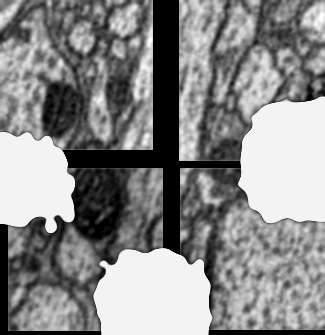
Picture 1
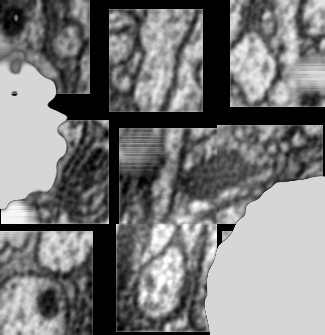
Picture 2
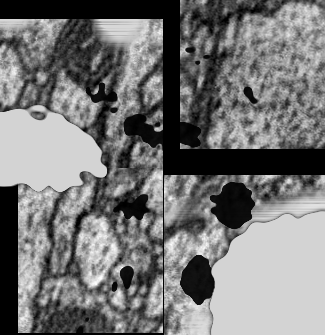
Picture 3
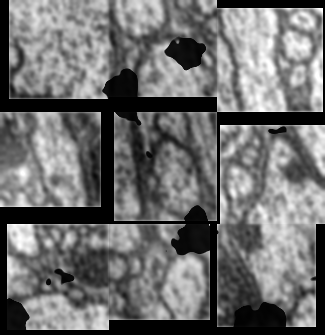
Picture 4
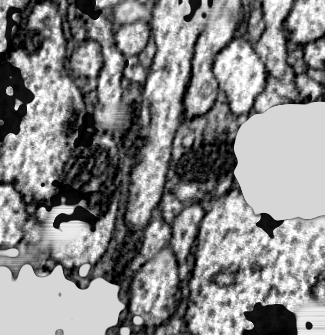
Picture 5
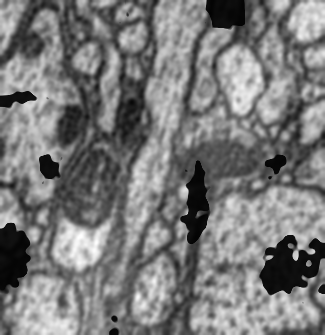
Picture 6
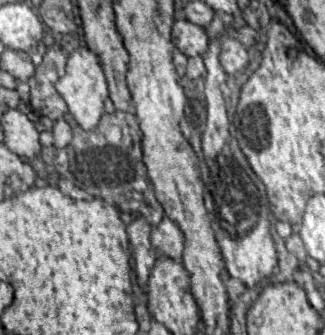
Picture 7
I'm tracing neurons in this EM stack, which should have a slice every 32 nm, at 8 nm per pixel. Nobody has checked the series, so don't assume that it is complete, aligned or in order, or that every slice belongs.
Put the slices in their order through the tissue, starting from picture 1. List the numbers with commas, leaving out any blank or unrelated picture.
1, 7, 3, 4, 6, 5, 2

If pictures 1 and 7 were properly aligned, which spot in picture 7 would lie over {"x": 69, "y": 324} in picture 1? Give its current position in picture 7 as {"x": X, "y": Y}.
{"x": 263, "y": 328}

